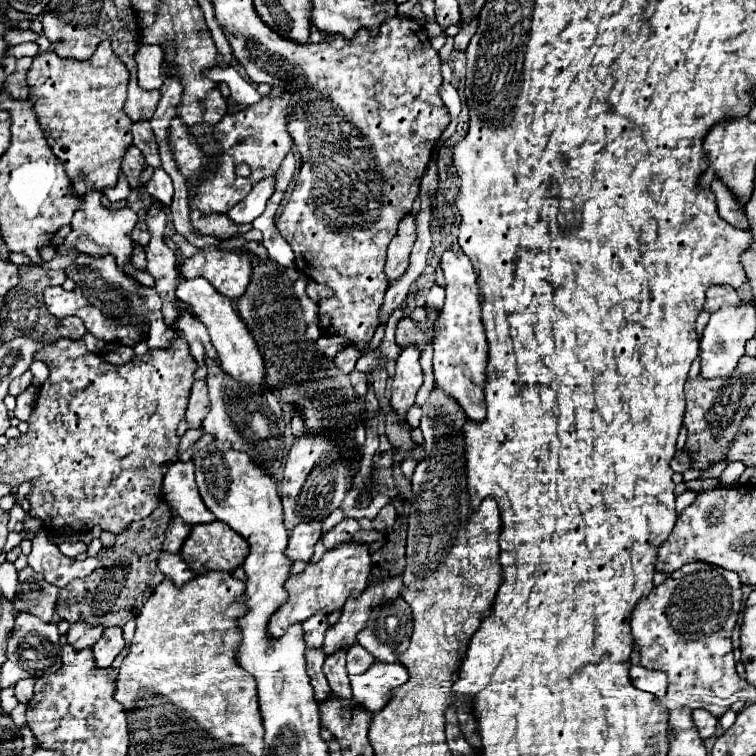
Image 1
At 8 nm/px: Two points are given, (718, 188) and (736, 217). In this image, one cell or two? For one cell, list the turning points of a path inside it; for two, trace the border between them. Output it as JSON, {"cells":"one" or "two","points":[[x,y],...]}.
{"cells":"one","points":[[727,215]]}

